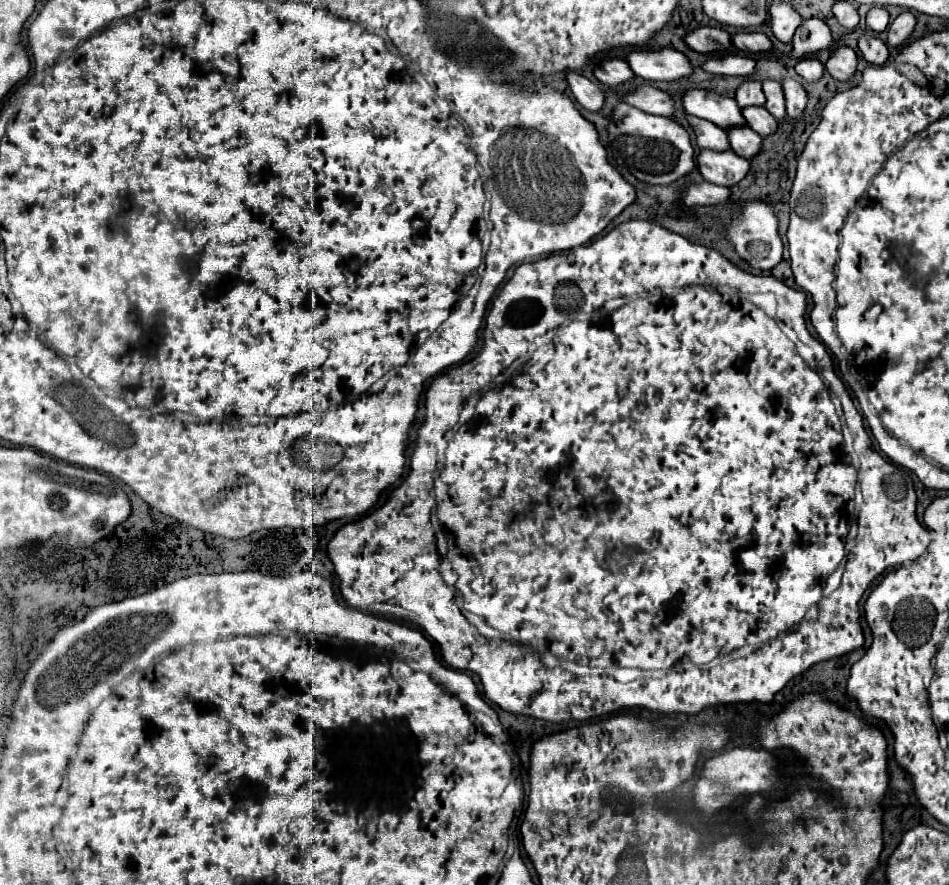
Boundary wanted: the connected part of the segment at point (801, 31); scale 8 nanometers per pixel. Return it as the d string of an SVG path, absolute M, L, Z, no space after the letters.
M808 19L800 23L792 43L794 43L792 55L804 57L806 53L816 53L820 49L826 49L832 43L832 35L822 19Z

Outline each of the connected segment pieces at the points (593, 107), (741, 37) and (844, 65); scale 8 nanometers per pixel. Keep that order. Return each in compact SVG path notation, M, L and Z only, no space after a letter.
M566 71L566 83L576 97L576 101L588 109L588 111L598 111L604 105L604 93L584 75L576 71Z
M738 31L738 33L730 35L730 41L742 53L762 53L762 51L768 51L772 47L770 39L764 33Z
M846 45L834 49L826 61L826 71L838 81L848 81L856 71L856 51Z

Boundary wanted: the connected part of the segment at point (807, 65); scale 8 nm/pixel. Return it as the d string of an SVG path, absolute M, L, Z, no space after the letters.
M814 57L800 59L800 61L794 65L794 69L796 69L796 73L798 73L800 77L804 77L806 81L818 81L818 79L822 77L822 73L824 73L824 65L822 65L818 59L814 59Z

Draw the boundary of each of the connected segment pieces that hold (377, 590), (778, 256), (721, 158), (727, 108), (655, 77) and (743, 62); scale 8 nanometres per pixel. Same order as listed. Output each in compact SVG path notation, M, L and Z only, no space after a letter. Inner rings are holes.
M628 221L628 223L620 223L620 225L616 225L616 227L614 227L614 229L612 229L612 231L610 231L610 233L608 233L608 235L604 235L604 237L598 237L598 239L594 239L594 241L590 241L590 243L586 243L586 245L580 245L580 247L576 247L576 249L572 249L572 251L564 251L564 253L562 253L562 255L560 255L560 253L554 253L554 255L550 255L550 257L544 257L544 259L540 259L540 261L532 261L532 263L522 263L522 265L518 265L518 267L516 267L516 271L514 271L514 275L512 275L512 277L510 277L510 279L508 279L508 281L506 281L506 283L504 283L504 285L502 285L502 289L500 289L500 293L498 293L498 295L496 295L496 299L494 299L494 301L492 301L492 305L490 305L490 311L488 311L488 317L486 317L486 327L484 327L484 343L482 343L482 349L480 349L480 353L478 353L478 355L476 355L476 357L474 357L474 359L472 359L472 361L468 361L468 363L466 363L466 365L460 365L460 367L454 367L454 369L450 369L450 371L446 371L446 373L444 373L444 375L440 375L440 377L436 377L436 379L434 379L434 383L432 383L432 385L430 385L430 389L428 389L428 393L426 393L426 419L424 419L424 423L422 423L422 427L420 427L420 429L418 429L418 439L416 439L416 447L414 447L414 453L412 453L412 459L410 459L410 473L408 473L408 477L406 477L406 481L402 481L402 485L400 485L400 487L398 487L398 489L396 489L396 491L392 491L392 495L390 495L390 499L388 499L388 501L386 501L386 503L384 503L384 505L382 505L382 507L380 507L380 509L378 509L378 511L372 511L372 513L368 513L368 515L364 515L364 517L360 517L360 519L356 519L356 521L352 521L352 523L346 523L346 525L344 525L344 527L340 527L340 529L338 529L338 533L336 533L336 535L334 535L334 537L332 537L332 541L330 541L330 543L328 543L328 555L330 555L330 559L332 559L332 563L334 563L334 567L336 567L336 573L338 573L338 577L340 577L340 593L342 593L342 597L344 597L344 599L346 599L346 603L348 603L348 605L350 605L350 607L354 607L354 609L362 609L362 611L368 611L368 609L370 609L370 605L372 605L372 603L390 603L390 605L396 605L396 607L400 607L400 609L404 609L404 611L406 611L406 613L408 613L408 615L410 615L410 613L412 613L412 615L414 615L414 617L416 617L416 619L418 619L418 623L412 623L412 625L416 625L416 627L418 627L418 629L422 629L422 631L424 631L424 633L426 633L426 635L428 635L428 637L430 637L430 639L434 639L434 641L436 641L436 643L438 643L438 645L440 645L440 649L442 649L442 657L444 657L444 661L446 661L446 663L448 663L448 665L450 665L450 667L454 667L454 669L460 669L460 671L472 671L472 673L476 673L476 675L478 675L478 677L480 677L480 681L482 681L482 687L484 687L484 691L486 691L486 697L488 697L488 699L490 699L490 701L494 701L494 703L496 703L496 705L500 705L500 707L502 707L502 709L504 709L504 711L510 711L510 713L516 713L516 715L526 715L526 716L530 716L530 717L534 717L534 718L536 718L536 719L542 719L542 720L544 720L544 721L550 721L550 723L562 723L562 721L588 721L588 719L594 719L594 717L602 717L602 715L612 715L612 713L620 713L620 711L628 711L628 709L636 709L636 707L638 707L638 709L648 709L648 711L658 711L658 713L664 713L664 714L671 714L671 713L683 713L683 714L686 714L686 715L694 715L694 714L698 714L698 713L700 713L700 711L704 711L704 709L708 709L708 708L710 708L710 707L712 707L712 706L715 706L715 705L722 705L722 704L730 704L730 703L742 703L742 701L746 701L746 703L748 703L748 701L772 701L772 695L774 695L774 693L778 693L778 691L780 691L780 689L782 689L782 687L784 687L784 685L786 685L786 683L788 683L788 681L790 681L790 679L792 679L792 677L796 677L796 675L800 675L800 673L804 673L804 671L806 671L806 669L810 669L810 667L812 667L812 665L814 665L814 663L820 663L820 661L830 661L830 659L836 659L836 657L840 657L840 655L846 655L846 653L850 653L850 651L854 651L854 649L858 649L858 647L862 647L862 643L864 643L864 635L862 635L862 627L860 627L860 613L858 613L858 601L860 601L860 597L862 597L862 595L864 595L864 591L866 591L866 589L868 589L868 585L870 585L870 583L872 583L872 581L874 581L874 579L876 579L876 577L878 577L878 575L882 575L882 573L884 573L884 571L886 571L886 569L888 569L888 567L894 567L894 565L902 565L902 563L904 563L904 561L912 561L912 559L918 559L918 557L920 557L920 555L922 555L922 553L924 553L924 551L926 551L926 547L928 547L928 543L930 543L930 531L926 531L926 529L924 529L924 527L922 527L922 525L920 525L920 523L918 523L918 519L916 519L916 493L914 493L914 485L912 485L912 479L908 479L908 475L906 475L906 473L904 473L904 471L902 471L902 469L900 469L900 467L898 467L898 465L894 465L894 463L890 463L890 461L888 461L888 459L884 459L884 457L882 457L882 455L880 455L880 453L878 453L878 451L874 451L874 449L872 449L872 445L870 445L870 443L868 443L868 433L866 433L866 429L864 429L864 423L862 423L862 415L860 415L860 413L858 413L858 411L856 411L856 407L854 407L854 403L852 403L852 399L850 399L850 395L848 395L848 391L844 391L844 389L846 389L846 387L844 387L844 383L842 383L842 381L838 381L838 375L836 375L836 373L834 373L834 367L832 367L832 359L830 359L830 355L828 355L828 351L826 351L826 347L824 347L824 345L822 345L822 343L820 343L820 341L816 341L816 339L814 339L814 337L812 337L812 335L810 335L810 333L808 333L808 329L806 329L806 319L804 319L804 313L806 313L806 295L804 295L804 293L802 293L802 291L796 291L796 289L792 289L792 287L788 287L788 285L784 285L784 283L782 283L782 281L778 281L778 279L776 279L776 277L772 277L772 275L752 275L752 273L746 273L746 271L740 271L740 269L734 269L734 265L732 265L732 263L730 263L730 261L726 261L726 259L724 259L724 257L722 257L722 255L720 255L720 253L718 253L718 251L714 251L714 249L708 249L708 247L702 247L702 245L694 245L694 243L690 243L690 241L688 241L688 239L684 239L684 237L682 237L682 235L676 235L676 233L672 233L672 231L668 231L668 229L664 229L664 227L660 227L660 225L656 225L656 223L650 223L650 221ZM602 313L610 313L610 321L602 321L602 323L600 323L600 325L592 325L592 323L590 323L590 321L594 321L594 319L598 319L598 317L600 317L600 315L602 315ZM821 375L822 375L822 377L826 377L826 381L830 381L830 387L825 387L825 385L824 385L824 383L823 383L823 381L822 381L822 378L821 378ZM477 403L478 403L478 405L476 405L476 409L475 409L475 410L476 410L476 413L478 413L478 415L480 415L480 417L482 417L482 421L480 421L480 423L478 423L478 425L476 425L476 427L468 427L468 425L462 425L462 427L460 427L460 429L458 429L458 421L459 421L459 417L460 417L460 411L462 411L462 409L466 409L466 410L467 410L467 407L468 407L468 408L470 408L470 406L471 406L471 405L473 405L473 406L474 406L474 405L475 405L475 404L477 404ZM842 435L843 435L843 438L844 438L844 440L847 440L847 439L850 439L850 438L853 438L853 436L854 436L854 451L856 451L856 453L858 453L858 457L860 457L860 471L858 471L858 472L857 472L857 470L856 470L856 469L854 469L854 467L852 467L852 465L850 465L850 463L848 463L848 457L846 457L846 453L844 453L844 449L842 449ZM446 436L447 436L447 438L446 438L446 440L447 440L447 445L448 445L448 442L449 442L449 441L450 441L450 440L451 440L451 439L452 439L452 438L453 438L453 436L454 436L454 439L452 439L452 441L450 441L450 445L448 445L448 449L446 449L446 465L444 465L444 468L443 468L443 469L442 469L442 470L441 470L441 471L439 471L439 469L438 469L438 468L437 468L437 463L438 463L438 457L437 457L437 455L438 455L438 454L439 454L439 452L437 452L437 449L436 449L436 445L437 445L437 444L438 444L438 443L439 443L439 442L441 442L441 441L442 441L442 439L443 439L443 438L444 438L444 437L446 437ZM857 480L858 480L858 481L860 481L860 489L862 489L862 495L864 495L864 507L862 507L862 509L860 509L860 511L858 511L858 535L856 535L856 537L854 537L854 539L852 539L852 541L850 541L850 543L848 543L848 547L850 547L850 551L848 551L848 561L846 561L846 569L844 569L844 575L842 575L842 583L840 583L840 587L838 587L838 589L836 589L836 591L832 591L832 593L830 593L830 595L828 595L828 596L823 596L823 597L822 597L822 587L824 587L824 581L826 581L826 577L828 577L828 575L830 575L830 573L832 573L832 571L834 571L834 569L836 569L836 567L838 567L838 563L840 563L840 561L842 561L842 559L844 559L844 555L846 555L846 553L844 553L844 545L846 545L846 537L848 537L848 531L850 531L850 523L852 523L852 519L854 519L854 485L856 485L856 484L857 484ZM435 481L436 481L436 501L438 501L438 519L440 519L440 525L442 525L442 526L436 526L436 525L434 525L434 524L432 524L432 521L431 521L431 518L432 518L432 513L433 513L433 512L434 512L434 510L435 510L435 509L436 509L436 506L437 506L437 505L436 505L436 501L435 501L435 495L434 495L434 489L435 489ZM455 583L456 583L456 589L458 589L458 591L460 591L460 593L462 593L462 595L464 595L464 609L468 609L468 611L472 611L472 613L476 613L476 615L478 615L478 616L479 616L479 617L480 617L480 618L482 618L482 619L484 619L484 621L485 621L485 623L486 623L486 624L475 624L475 626L476 626L476 627L474 627L474 625L472 625L472 623L468 623L468 619L466 619L466 617L464 617L464 615L462 615L462 611L460 611L460 609L458 609L458 605L456 605L456 601L454 601L454 595L456 595L456 589L455 589ZM487 627L492 627L492 628L494 628L494 629L498 629L498 632L499 632L499 633L492 633L492 632L491 632L491 631L489 631L489 630L488 630L488 629L487 629ZM744 645L762 645L762 647L758 647L758 649L756 649L756 651L754 651L754 653L750 653L750 655L748 655L748 657L738 657L738 659L732 659L732 661L726 661L726 663L720 663L720 665L716 665L716 667L712 667L712 669L700 669L700 667L692 667L692 669L686 669L686 671L682 671L682 673L676 673L676 671L674 671L674 673L668 673L668 675L666 675L666 674L665 674L665 671L668 671L668 669L670 669L670 667L672 667L672 665L677 665L677 664L678 664L678 663L680 663L680 661L690 661L690 663L694 663L694 665L704 665L704 663L710 663L710 661L712 661L712 659L716 659L716 657L718 657L718 655L720 655L720 653L722 653L722 649L724 649L724 651L732 651L732 649L738 649L738 647L744 647Z
M746 201L740 205L740 213L732 217L732 223L726 227L724 237L734 245L734 251L740 259L744 259L748 265L760 271L770 271L782 261L782 239L778 235L778 219L774 215L774 209L766 201Z
M702 149L698 155L698 171L700 175L714 183L714 185L724 185L724 187L732 187L736 185L740 179L744 179L744 175L748 173L750 163L742 157L738 157L734 151L710 151L710 149Z
M690 89L682 95L682 107L688 115L706 119L722 129L744 125L744 117L734 99L706 89Z
M672 47L630 51L626 53L626 63L636 77L646 81L678 81L692 73L686 55Z
M724 55L724 57L708 57L702 65L704 71L716 73L716 75L738 75L738 77L750 77L754 73L756 61L744 55Z

